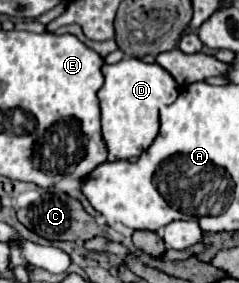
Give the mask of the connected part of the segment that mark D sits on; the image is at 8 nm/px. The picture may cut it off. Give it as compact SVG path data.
M122 58L118 64L106 64L104 86L98 90L98 100L102 108L102 134L108 144L108 160L128 160L138 158L156 138L160 120L158 106L162 100L178 98L176 80L158 64L146 64L138 58Z

